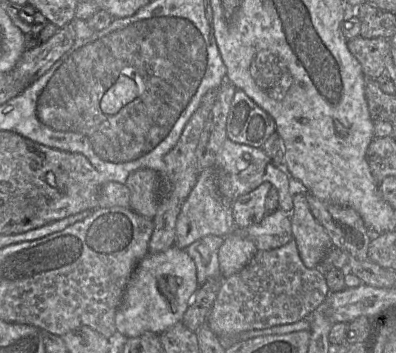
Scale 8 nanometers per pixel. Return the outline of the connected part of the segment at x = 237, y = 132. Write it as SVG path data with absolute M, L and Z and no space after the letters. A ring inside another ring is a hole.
M236 89L226 121L226 135L231 141L262 148L264 142L276 132L274 119L240 89Z

